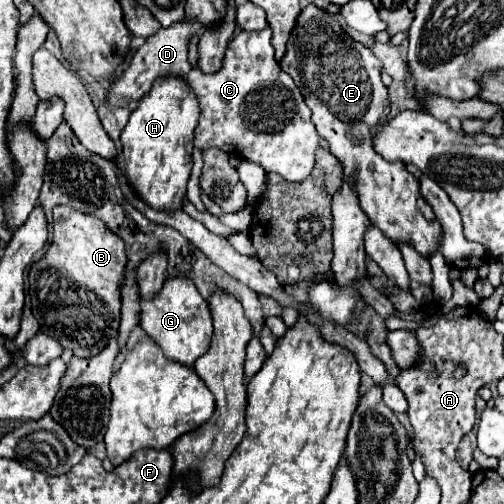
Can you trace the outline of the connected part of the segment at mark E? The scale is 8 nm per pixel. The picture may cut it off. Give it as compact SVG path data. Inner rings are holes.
M308 4L298 16L280 66L306 96L312 122L318 134L330 144L330 152L342 162L344 176L356 180L360 208L366 212L372 226L376 226L368 228L364 236L366 254L386 272L390 282L402 290L410 290L410 276L396 244L412 244L416 252L430 258L432 252L440 248L442 228L430 204L420 196L418 180L402 162L384 160L372 146L372 134L390 112L388 92L380 80L380 60L370 48L352 40L328 12L316 4Z

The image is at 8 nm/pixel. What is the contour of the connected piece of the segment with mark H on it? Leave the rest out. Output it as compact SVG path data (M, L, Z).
M160 78L152 92L132 110L122 130L124 176L136 196L154 210L182 210L188 178L192 172L192 138L198 124L198 100L184 80Z

